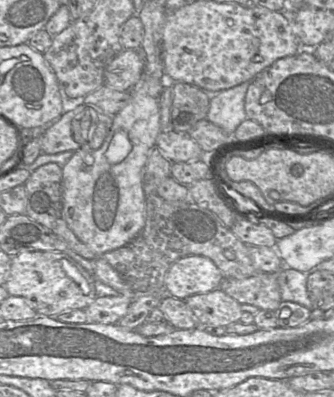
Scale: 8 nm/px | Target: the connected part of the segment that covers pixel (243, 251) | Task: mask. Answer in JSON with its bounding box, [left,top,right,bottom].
[103,194,258,294]

